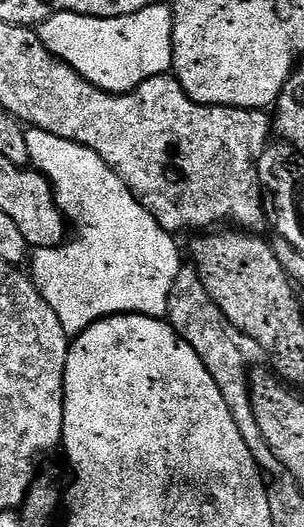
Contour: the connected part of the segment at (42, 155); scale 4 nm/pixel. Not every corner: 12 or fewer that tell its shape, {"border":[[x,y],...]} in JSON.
{"border":[[34,129],[75,239],[29,259],[67,336],[166,316],[176,236],[93,149]]}

